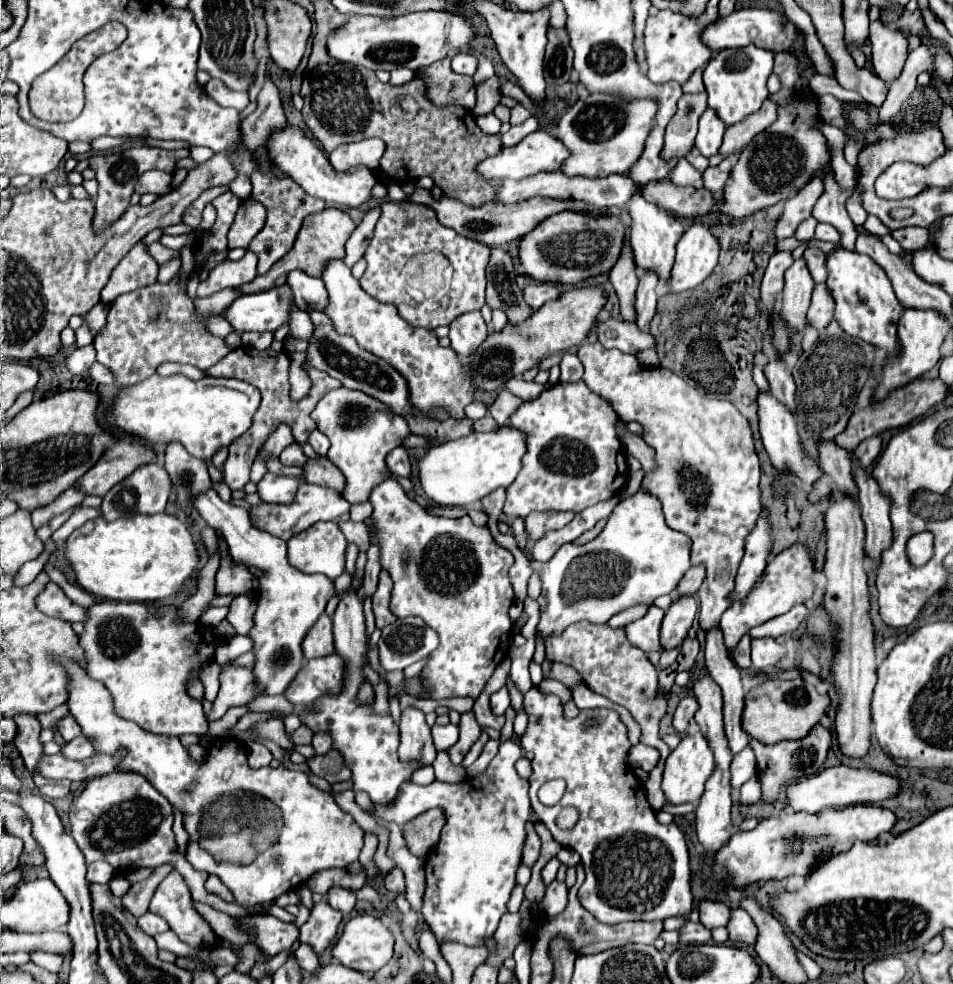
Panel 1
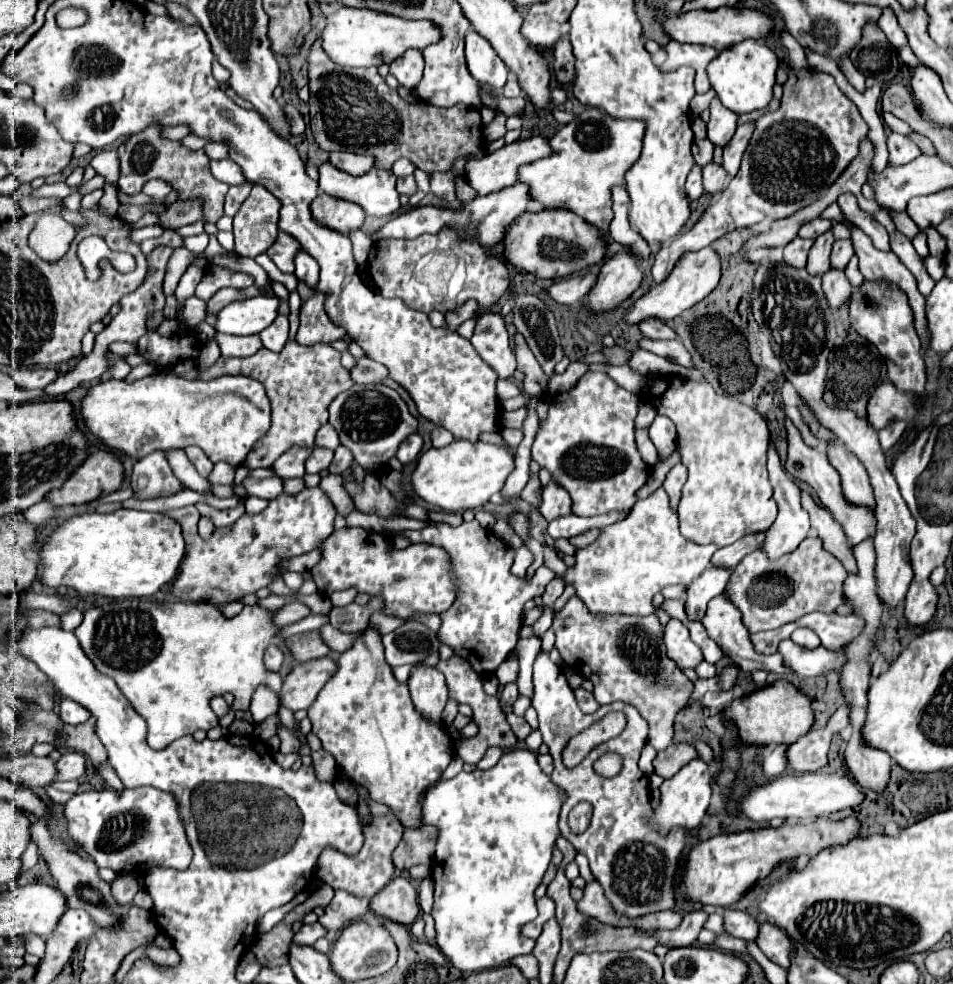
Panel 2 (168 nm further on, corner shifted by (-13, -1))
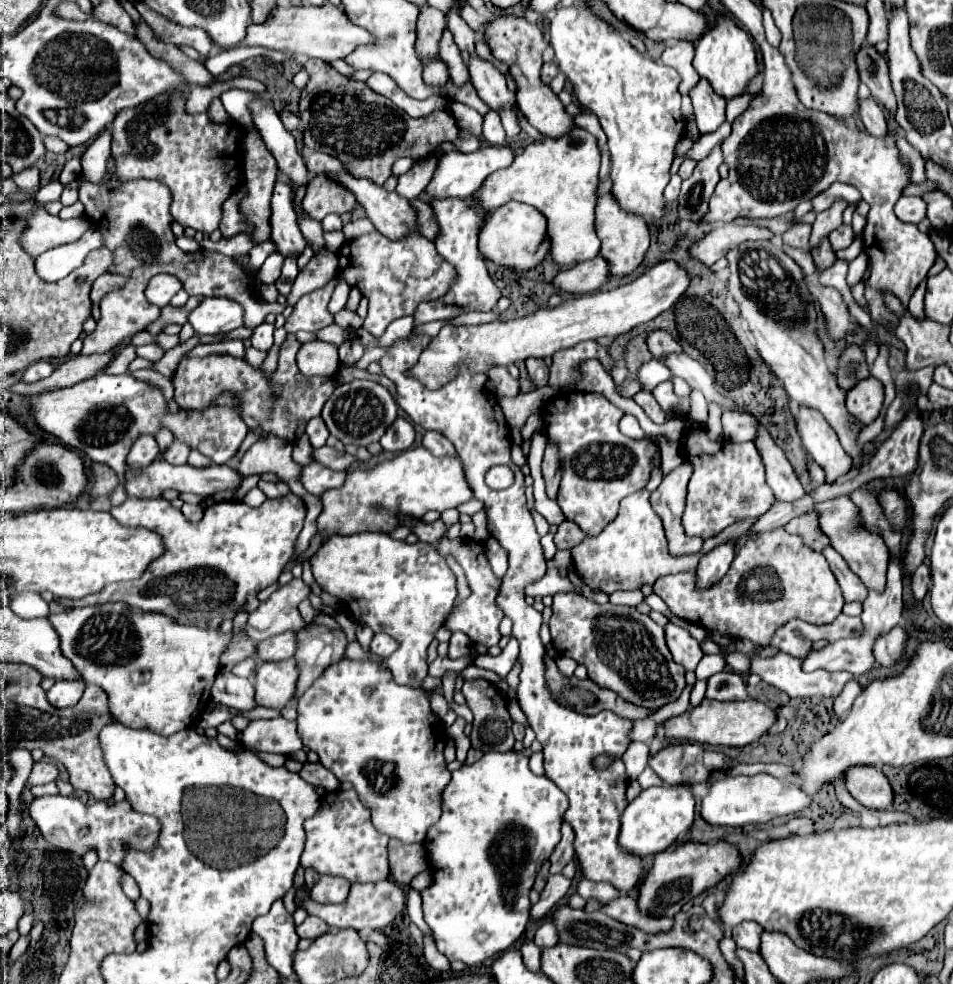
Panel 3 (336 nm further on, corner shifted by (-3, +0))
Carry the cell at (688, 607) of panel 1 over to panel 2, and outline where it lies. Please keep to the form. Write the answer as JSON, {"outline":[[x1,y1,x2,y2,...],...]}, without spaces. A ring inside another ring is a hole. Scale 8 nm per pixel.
{"outline":[[708,568,686,588,686,614,688,620,700,620,712,598,724,592,730,572,724,568]]}

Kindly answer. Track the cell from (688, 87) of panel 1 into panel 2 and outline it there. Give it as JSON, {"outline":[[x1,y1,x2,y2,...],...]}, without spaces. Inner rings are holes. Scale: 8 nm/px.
{"outline":[[710,88,708,92,704,92,704,94,696,94,694,98,692,98,692,104,690,104,690,108,692,108,692,112,694,114,700,114,702,110,706,110,708,106,710,106,710,100,716,96,716,92]]}

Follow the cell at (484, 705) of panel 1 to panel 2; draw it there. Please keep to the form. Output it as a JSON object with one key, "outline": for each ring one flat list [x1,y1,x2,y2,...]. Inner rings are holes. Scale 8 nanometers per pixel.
{"outline":[[508,716,506,720,508,720,508,724,510,724,510,728,512,728,512,732,516,734,518,740,524,740,530,734,530,730,532,730,528,726,528,722,524,718,520,718,520,716]]}

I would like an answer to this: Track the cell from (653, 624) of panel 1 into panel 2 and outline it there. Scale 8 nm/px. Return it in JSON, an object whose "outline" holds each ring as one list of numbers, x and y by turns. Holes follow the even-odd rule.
{"outline":[[670,618,664,626,664,646,680,668,696,668,704,660,700,646,690,640,688,628,678,618]]}

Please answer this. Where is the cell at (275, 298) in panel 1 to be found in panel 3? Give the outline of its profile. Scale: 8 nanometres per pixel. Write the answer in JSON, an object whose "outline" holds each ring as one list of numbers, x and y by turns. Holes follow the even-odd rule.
{"outline":[[206,297,188,315,188,323,200,335,214,335,242,327,242,315,244,311,236,301,226,297]]}

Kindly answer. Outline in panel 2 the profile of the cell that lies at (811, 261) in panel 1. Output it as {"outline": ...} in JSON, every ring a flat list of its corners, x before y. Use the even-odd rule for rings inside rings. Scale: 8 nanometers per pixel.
{"outline":[[836,240,832,246,832,256,830,256,830,266,844,270,848,260,854,256,854,248,850,240]]}

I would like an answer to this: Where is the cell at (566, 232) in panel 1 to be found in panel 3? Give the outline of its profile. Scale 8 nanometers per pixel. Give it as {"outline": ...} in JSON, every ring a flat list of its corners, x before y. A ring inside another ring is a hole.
{"outline":[[510,201,486,215,486,221,478,233,478,247,482,255,488,261,494,261,496,265,504,265,516,271,534,269,550,251,546,217,532,205]]}

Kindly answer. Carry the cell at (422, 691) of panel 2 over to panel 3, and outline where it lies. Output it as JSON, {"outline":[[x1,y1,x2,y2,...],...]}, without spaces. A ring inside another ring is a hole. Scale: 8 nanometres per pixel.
{"outline":[[356,533,356,535,334,535,330,537,310,559,316,583,330,595,338,597,344,605,354,603,354,619,368,625,372,631,384,631,398,641,398,649,386,659,386,667,392,671,394,681,400,685,420,687,428,675,426,649,434,639,434,633,444,625,448,611,456,599,456,577,446,565,444,557,430,543,406,543,396,541,386,533]]}

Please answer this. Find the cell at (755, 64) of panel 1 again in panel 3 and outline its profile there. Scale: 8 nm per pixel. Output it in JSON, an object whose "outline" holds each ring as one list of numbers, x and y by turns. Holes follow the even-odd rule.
{"outline":[[718,15,714,23,708,25,708,31,698,39,696,43,696,55,694,55,694,69,700,77,708,79,712,89,718,95,724,95,726,99,732,99,736,95,742,95,748,81,758,73,758,61,756,61,756,49,752,39,744,29,740,29,730,17]]}

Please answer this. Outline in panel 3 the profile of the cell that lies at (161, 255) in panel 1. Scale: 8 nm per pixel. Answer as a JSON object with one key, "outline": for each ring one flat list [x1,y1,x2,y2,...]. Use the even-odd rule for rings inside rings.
{"outline":[[160,273,156,277,150,279,148,287,146,287,146,299,156,305,156,307,164,307,170,303,178,291,182,289,182,283,168,273]]}

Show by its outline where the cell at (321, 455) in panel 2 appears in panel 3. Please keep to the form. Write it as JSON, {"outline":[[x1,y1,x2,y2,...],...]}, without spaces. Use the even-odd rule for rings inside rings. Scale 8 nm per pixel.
{"outline":[[328,445,316,449,314,451,314,457,316,457,318,463,322,463,322,465,334,469,334,471,346,471,352,463,358,463,358,459,354,455,348,455,346,451,344,453,338,453,332,447,328,447]]}

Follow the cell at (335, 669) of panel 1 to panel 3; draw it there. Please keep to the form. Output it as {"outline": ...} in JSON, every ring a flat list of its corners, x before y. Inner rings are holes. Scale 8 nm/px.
{"outline":[[294,657,278,663,272,661,258,663,254,671,254,683,252,683,254,699,258,705,282,709,294,697,296,681,298,681,298,669]]}

